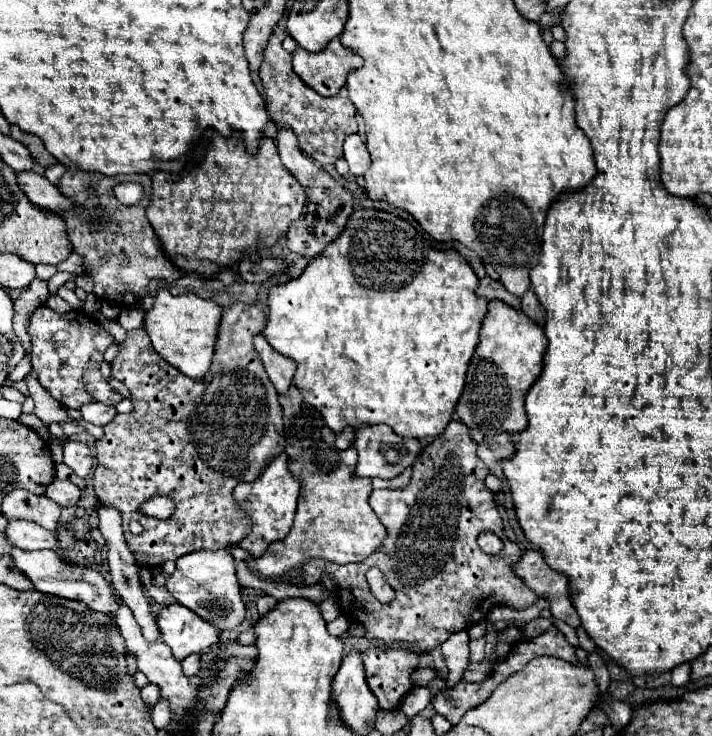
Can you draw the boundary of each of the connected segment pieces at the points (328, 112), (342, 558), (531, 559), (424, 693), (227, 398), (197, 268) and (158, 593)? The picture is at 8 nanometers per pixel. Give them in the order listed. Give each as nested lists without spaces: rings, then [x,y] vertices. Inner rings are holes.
[[[277,26],[269,38],[269,46],[265,48],[265,60],[259,68],[259,76],[265,86],[265,104],[269,108],[269,118],[277,126],[291,128],[297,138],[301,150],[317,160],[319,164],[335,164],[341,158],[341,142],[345,136],[357,132],[357,120],[355,120],[355,106],[347,96],[347,88],[341,88],[337,96],[325,98],[311,90],[291,68],[291,54],[283,50],[281,42],[285,38],[285,30]]]
[[[323,442],[305,450],[301,458],[289,458],[289,470],[301,482],[297,516],[295,516],[295,522],[293,522],[289,534],[281,542],[269,544],[265,554],[255,560],[255,568],[263,578],[283,576],[291,570],[305,566],[311,558],[323,558],[331,564],[359,564],[383,546],[383,540],[387,538],[387,530],[367,502],[367,498],[373,490],[371,480],[355,476],[353,468],[351,468],[355,464],[357,464],[357,450],[353,446],[349,446],[347,450],[337,450],[335,446],[327,446]]]
[[[527,550],[525,556],[515,564],[515,574],[523,578],[523,582],[537,592],[537,596],[547,598],[551,602],[551,614],[557,620],[567,622],[569,626],[579,626],[579,616],[569,598],[569,582],[565,576],[557,574],[545,564],[545,558],[537,550]]]
[[[419,686],[419,688],[413,688],[411,694],[407,694],[401,702],[401,710],[405,712],[407,718],[413,718],[417,716],[429,702],[433,700],[433,694],[429,690],[429,686]]]
[[[233,304],[229,306],[225,312],[223,312],[223,320],[221,320],[221,334],[217,338],[217,346],[215,346],[215,364],[213,368],[203,376],[203,380],[193,380],[189,376],[185,376],[183,372],[179,372],[175,366],[171,366],[169,362],[165,362],[161,356],[157,356],[153,344],[149,342],[149,336],[145,332],[145,328],[135,328],[131,332],[127,332],[127,338],[125,342],[121,344],[119,348],[119,354],[115,356],[115,360],[111,362],[111,370],[113,370],[113,378],[121,380],[129,392],[131,392],[131,400],[135,404],[135,410],[131,414],[123,414],[123,416],[115,416],[115,420],[111,424],[107,424],[103,430],[105,430],[105,436],[101,440],[97,440],[97,468],[93,472],[93,486],[95,486],[95,494],[99,498],[101,504],[105,506],[111,506],[115,510],[121,512],[121,518],[123,518],[123,534],[125,534],[125,540],[127,540],[127,546],[129,550],[133,552],[137,564],[141,568],[157,568],[161,564],[165,564],[167,560],[177,560],[179,556],[183,554],[189,554],[189,552],[195,552],[195,550],[221,550],[229,544],[239,544],[249,532],[251,532],[251,520],[249,520],[249,514],[245,510],[241,510],[241,506],[235,502],[233,498],[233,488],[239,484],[239,480],[243,482],[255,482],[263,472],[265,468],[269,466],[269,462],[285,450],[285,432],[283,432],[283,412],[281,412],[281,404],[279,404],[279,396],[261,364],[261,358],[259,358],[259,352],[255,350],[253,346],[253,336],[259,334],[263,328],[265,328],[265,314],[263,310],[257,306],[257,304]],[[153,496],[169,496],[173,502],[175,502],[175,512],[171,518],[167,520],[159,520],[159,518],[149,518],[145,514],[139,512],[141,504],[145,504],[147,500],[151,500]]]
[[[213,128],[203,132],[205,138],[205,152],[203,160],[195,164],[189,174],[175,176],[167,180],[167,172],[153,174],[153,196],[147,208],[147,218],[157,232],[163,250],[171,256],[173,264],[183,272],[199,272],[205,278],[215,276],[221,266],[235,266],[243,256],[257,260],[259,242],[273,246],[279,236],[283,236],[293,220],[301,218],[301,212],[307,202],[305,188],[295,180],[295,176],[281,164],[277,146],[271,138],[263,136],[259,140],[259,148],[255,154],[249,154],[245,142],[239,142],[239,134],[225,138],[219,136]]]
[[[151,586],[151,588],[147,590],[147,594],[149,594],[157,604],[161,604],[161,606],[169,606],[169,604],[175,602],[173,596],[169,596],[169,590],[167,590],[165,586]]]

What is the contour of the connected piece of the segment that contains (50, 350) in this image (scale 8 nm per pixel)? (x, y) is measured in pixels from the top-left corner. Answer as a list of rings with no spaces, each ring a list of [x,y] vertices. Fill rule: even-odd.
[[[39,306],[31,316],[27,332],[31,336],[33,370],[37,372],[41,386],[65,408],[81,408],[81,404],[95,400],[117,404],[123,398],[99,372],[103,354],[113,342],[113,336],[105,332],[95,320],[77,310],[59,314],[47,306]]]

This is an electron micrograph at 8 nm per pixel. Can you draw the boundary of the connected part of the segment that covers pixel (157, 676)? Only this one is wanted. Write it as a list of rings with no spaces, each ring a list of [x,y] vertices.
[[[115,592],[115,596],[117,596],[115,600],[117,600],[117,604],[119,604],[119,610],[117,610],[117,616],[115,616],[115,618],[117,618],[117,626],[119,626],[119,630],[121,630],[123,638],[125,638],[127,652],[137,654],[137,668],[139,668],[141,672],[145,672],[145,676],[149,678],[149,682],[153,682],[153,684],[157,684],[157,686],[161,688],[161,696],[171,702],[171,710],[173,710],[173,712],[177,712],[179,716],[183,716],[185,710],[195,710],[195,708],[199,706],[199,702],[197,702],[197,686],[199,686],[197,676],[189,678],[189,676],[185,676],[185,674],[181,672],[181,662],[173,658],[171,648],[169,648],[161,638],[157,638],[155,642],[147,642],[143,637],[140,627],[136,623],[133,612],[125,602],[121,600],[119,592]]]

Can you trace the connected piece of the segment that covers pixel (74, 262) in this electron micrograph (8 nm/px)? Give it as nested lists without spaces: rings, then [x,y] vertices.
[[[71,252],[67,260],[63,260],[57,270],[65,270],[65,272],[71,272],[71,274],[81,274],[85,270],[85,258],[79,254],[79,252]]]

